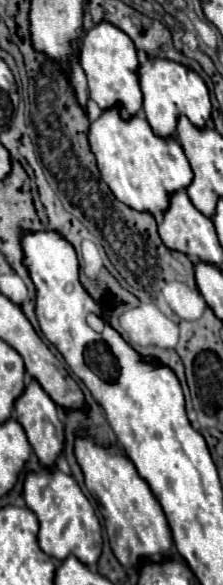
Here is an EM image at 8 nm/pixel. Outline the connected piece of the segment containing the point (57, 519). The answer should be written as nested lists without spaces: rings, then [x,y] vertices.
[[[43,469],[43,471],[29,471],[23,481],[23,499],[27,507],[37,515],[39,519],[39,545],[57,561],[63,561],[67,555],[79,557],[85,565],[97,563],[103,547],[101,537],[101,525],[99,519],[89,503],[89,499],[83,495],[81,487],[71,475],[65,475],[59,469]]]

